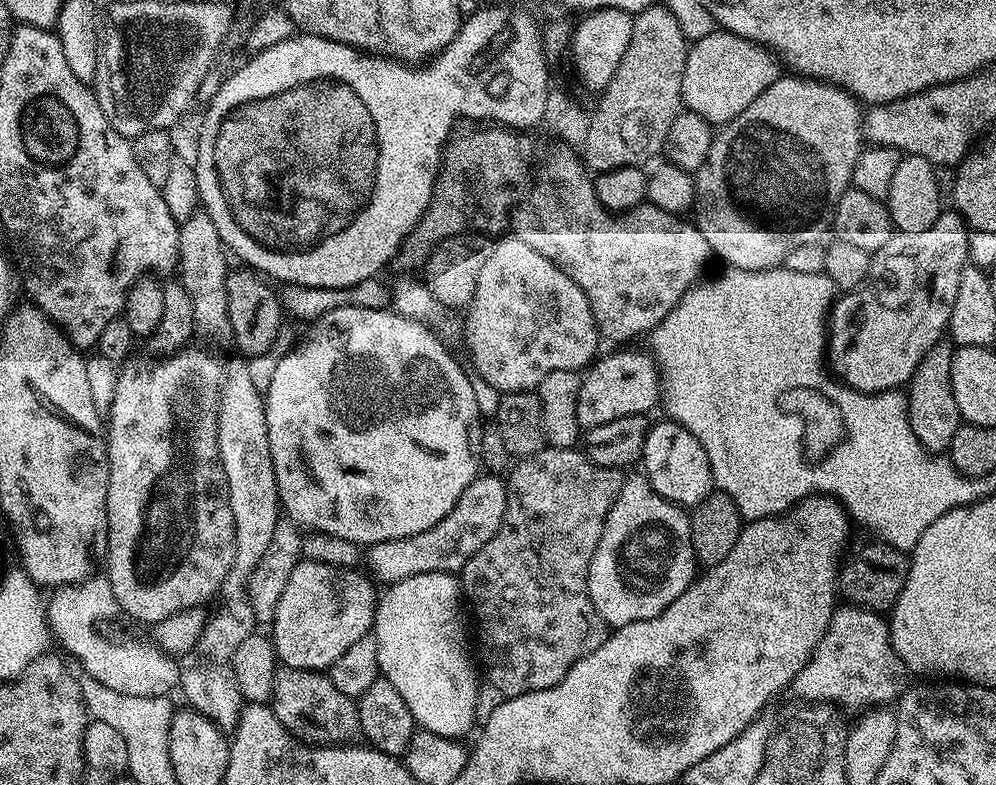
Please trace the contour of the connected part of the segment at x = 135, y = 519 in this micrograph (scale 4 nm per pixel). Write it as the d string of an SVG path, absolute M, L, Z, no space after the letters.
M185 346L172 356L163 357L149 372L140 364L125 363L119 369L114 390L114 402L106 413L106 439L108 441L108 550L106 553L106 575L114 590L119 611L136 620L155 622L170 614L178 614L187 608L199 608L217 595L220 583L226 578L234 562L234 514L228 501L228 483L220 465L218 450L218 409L220 409L220 386L224 382L225 365L204 348Z

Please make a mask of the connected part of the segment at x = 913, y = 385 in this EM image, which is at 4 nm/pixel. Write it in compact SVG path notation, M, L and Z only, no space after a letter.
M951 343L935 344L926 354L926 358L918 362L918 370L914 370L912 379L906 388L910 426L921 446L933 454L947 453L950 442L954 442L954 434L958 434L962 423L958 402L954 402L954 386L950 378L953 351Z

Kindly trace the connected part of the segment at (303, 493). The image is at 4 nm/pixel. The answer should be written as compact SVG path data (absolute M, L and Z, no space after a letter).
M342 306L341 309L330 310L325 316L318 317L309 328L312 329L309 330L304 345L296 342L289 353L278 362L268 391L263 393L270 454L274 462L283 515L287 519L289 516L303 530L334 534L361 546L406 538L422 530L430 530L434 522L450 514L458 498L462 498L462 490L466 490L466 486L470 486L470 482L474 482L478 475L477 449L480 446L482 419L480 420L480 404L476 401L476 388L472 385L473 377L464 373L463 366L448 353L449 345L429 325L400 316L388 308Z

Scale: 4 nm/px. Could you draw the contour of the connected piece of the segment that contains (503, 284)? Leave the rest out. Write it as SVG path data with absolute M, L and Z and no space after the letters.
M504 234L493 243L490 250L490 258L486 258L482 270L478 273L478 286L474 290L474 298L472 303L466 309L466 315L462 320L462 341L468 347L468 356L472 359L472 364L476 367L475 375L485 380L492 388L497 388L497 393L505 392L530 392L539 389L542 378L546 378L546 374L554 374L554 370L570 370L571 372L580 372L587 369L589 365L597 359L598 351L596 347L602 344L600 331L596 328L594 322L594 314L590 310L590 302L586 302L586 294L582 294L582 289L578 287L578 282L574 282L574 278L570 278L562 270L558 270L558 266L554 266L554 262L550 262L550 258L542 258L542 254L538 254L538 250L533 250L531 246L526 246L526 242L522 242L515 234Z

